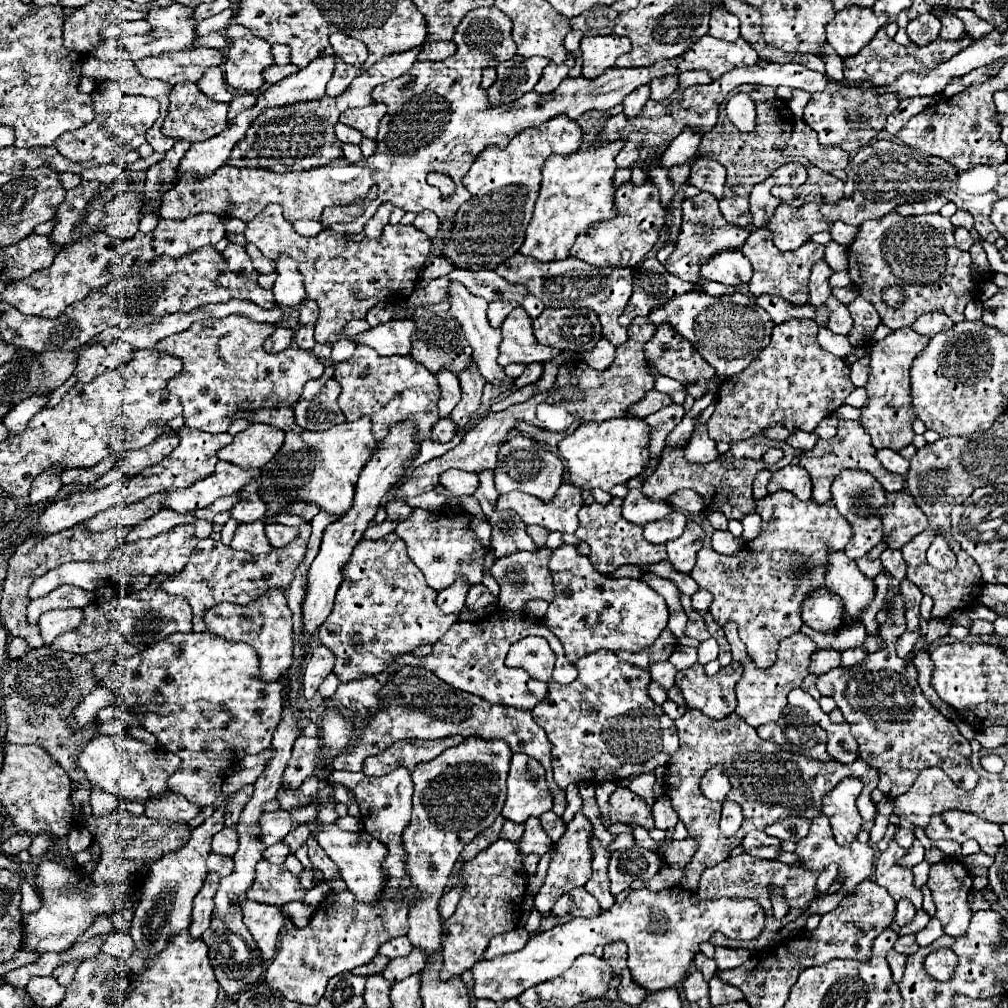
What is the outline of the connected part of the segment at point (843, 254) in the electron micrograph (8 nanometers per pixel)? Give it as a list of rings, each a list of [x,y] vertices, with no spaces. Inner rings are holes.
[[[829,242],[825,246],[825,262],[831,266],[833,272],[847,270],[847,248],[839,246],[837,242]]]

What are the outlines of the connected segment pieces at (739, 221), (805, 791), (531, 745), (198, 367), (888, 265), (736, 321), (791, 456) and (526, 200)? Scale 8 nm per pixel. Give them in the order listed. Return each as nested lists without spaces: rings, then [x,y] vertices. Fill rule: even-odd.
[[[739,86],[732,90],[719,107],[719,122],[715,128],[702,137],[699,152],[695,156],[711,156],[717,158],[727,168],[727,182],[725,182],[725,196],[719,202],[721,214],[733,226],[747,228],[751,226],[751,212],[749,212],[749,192],[757,182],[763,182],[767,176],[773,174],[775,168],[788,161],[783,156],[783,148],[793,132],[793,116],[785,102],[777,100],[775,90],[769,86]],[[745,92],[757,106],[757,130],[753,134],[741,134],[727,118],[725,108],[727,101],[737,94]]]
[[[687,708],[687,712],[675,720],[675,726],[679,732],[681,746],[673,754],[671,762],[667,764],[669,778],[665,782],[665,794],[669,796],[673,808],[677,808],[679,820],[689,830],[689,836],[695,838],[695,842],[699,844],[691,862],[685,866],[683,878],[679,884],[687,890],[697,890],[701,872],[707,866],[713,866],[725,860],[729,852],[735,848],[735,842],[739,842],[747,832],[763,830],[765,826],[785,818],[807,818],[807,820],[817,818],[817,814],[821,814],[821,798],[827,792],[831,792],[839,784],[839,780],[847,776],[855,776],[863,782],[863,792],[857,798],[857,808],[863,820],[875,818],[875,804],[871,802],[871,792],[877,786],[879,774],[863,760],[855,760],[853,764],[841,764],[835,760],[827,764],[819,764],[813,758],[785,752],[775,742],[761,740],[755,728],[749,726],[735,712],[721,720],[715,720],[695,708]],[[715,764],[723,764],[727,768],[729,782],[733,786],[733,790],[729,792],[729,800],[737,802],[743,808],[743,816],[745,816],[743,826],[731,838],[719,834],[717,830],[719,816],[721,816],[721,802],[709,802],[699,790],[701,774]]]
[[[401,666],[391,676],[391,682],[381,686],[379,708],[373,714],[369,714],[367,718],[357,716],[355,712],[347,710],[345,706],[341,706],[341,702],[335,702],[333,698],[325,698],[323,706],[341,712],[343,718],[347,718],[349,722],[355,724],[355,730],[353,730],[355,736],[351,742],[353,746],[349,746],[349,750],[345,750],[345,754],[341,752],[333,758],[335,770],[359,772],[363,768],[363,760],[367,756],[381,754],[385,748],[389,748],[397,740],[405,740],[405,738],[433,740],[433,738],[445,738],[451,734],[461,734],[465,738],[477,736],[483,740],[505,740],[507,744],[511,744],[509,748],[513,752],[525,752],[527,756],[531,756],[543,764],[543,768],[547,770],[547,776],[549,776],[549,790],[553,794],[553,804],[555,804],[553,812],[557,816],[561,816],[567,808],[565,792],[553,780],[553,770],[551,770],[551,748],[553,746],[549,744],[545,730],[541,730],[533,722],[531,712],[513,710],[507,706],[493,706],[475,694],[455,690],[447,682],[437,678],[433,672],[429,672],[427,668]]]
[[[231,314],[225,320],[199,320],[193,322],[193,328],[187,328],[181,334],[173,334],[161,342],[155,344],[157,352],[165,352],[165,354],[173,354],[183,362],[183,370],[173,376],[167,382],[167,390],[175,396],[179,396],[181,404],[183,404],[183,418],[185,418],[185,426],[195,428],[195,430],[203,430],[203,432],[225,432],[231,422],[233,416],[241,410],[257,410],[257,408],[283,408],[283,406],[293,406],[307,380],[311,378],[319,378],[325,370],[325,364],[321,360],[317,360],[311,352],[305,350],[297,350],[297,348],[287,348],[277,356],[271,356],[263,350],[263,342],[265,338],[273,332],[275,328],[269,324],[259,324],[253,322],[245,316],[235,316]]]
[[[899,212],[865,220],[859,226],[859,234],[849,246],[849,276],[859,294],[875,306],[881,322],[891,330],[911,326],[927,312],[943,312],[953,322],[961,322],[967,302],[977,298],[983,282],[991,282],[993,272],[975,274],[969,252],[955,248],[953,230],[955,226],[941,214],[901,216]],[[915,256],[919,258],[913,266]],[[889,286],[899,286],[905,294],[905,300],[897,308],[883,300],[883,290]]]
[[[693,290],[653,310],[649,320],[655,326],[669,324],[683,338],[687,338],[695,350],[715,368],[721,380],[745,370],[751,360],[757,358],[757,354],[769,344],[771,330],[775,326],[769,314],[741,292],[731,296],[709,296],[705,292]]]
[[[761,436],[761,438],[749,438],[745,442],[735,442],[727,454],[721,454],[715,462],[711,464],[687,464],[685,458],[683,458],[683,448],[677,448],[677,450],[669,450],[665,448],[657,466],[655,466],[655,472],[649,474],[645,480],[643,480],[643,488],[641,492],[651,498],[651,500],[665,500],[667,496],[675,494],[677,490],[681,488],[691,488],[695,492],[699,492],[703,498],[705,498],[705,510],[703,514],[707,516],[709,512],[713,510],[719,510],[723,512],[729,520],[731,518],[737,518],[737,520],[743,520],[745,514],[749,512],[755,512],[755,498],[751,494],[751,486],[753,486],[753,480],[755,480],[755,474],[763,468],[769,468],[771,472],[775,472],[777,468],[781,466],[787,466],[787,464],[793,464],[797,458],[797,452],[795,448],[791,448],[787,442],[777,442],[777,440],[769,440],[767,436]],[[769,448],[781,448],[783,450],[783,460],[779,464],[773,464],[773,466],[765,466],[761,456],[769,450]]]
[[[555,116],[541,126],[525,128],[509,146],[485,148],[463,178],[463,186],[471,192],[471,200],[461,204],[453,220],[453,230],[443,254],[457,266],[469,270],[497,268],[509,256],[519,252],[525,228],[531,220],[533,204],[541,184],[541,166],[553,154],[573,154],[581,148],[581,128],[567,116]]]

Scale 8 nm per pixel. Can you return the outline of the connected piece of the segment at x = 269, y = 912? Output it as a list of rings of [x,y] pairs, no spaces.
[[[243,900],[241,910],[243,910],[243,922],[253,934],[253,940],[257,942],[263,954],[263,960],[273,958],[277,940],[279,940],[279,932],[285,926],[285,916],[281,908],[271,906],[271,904]]]

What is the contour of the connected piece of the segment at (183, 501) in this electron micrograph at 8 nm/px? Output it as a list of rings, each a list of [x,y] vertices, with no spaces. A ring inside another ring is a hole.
[[[217,462],[217,468],[207,478],[197,480],[185,490],[165,492],[161,510],[193,512],[213,504],[217,498],[237,494],[251,478],[257,478],[259,470],[241,470],[231,462]]]

